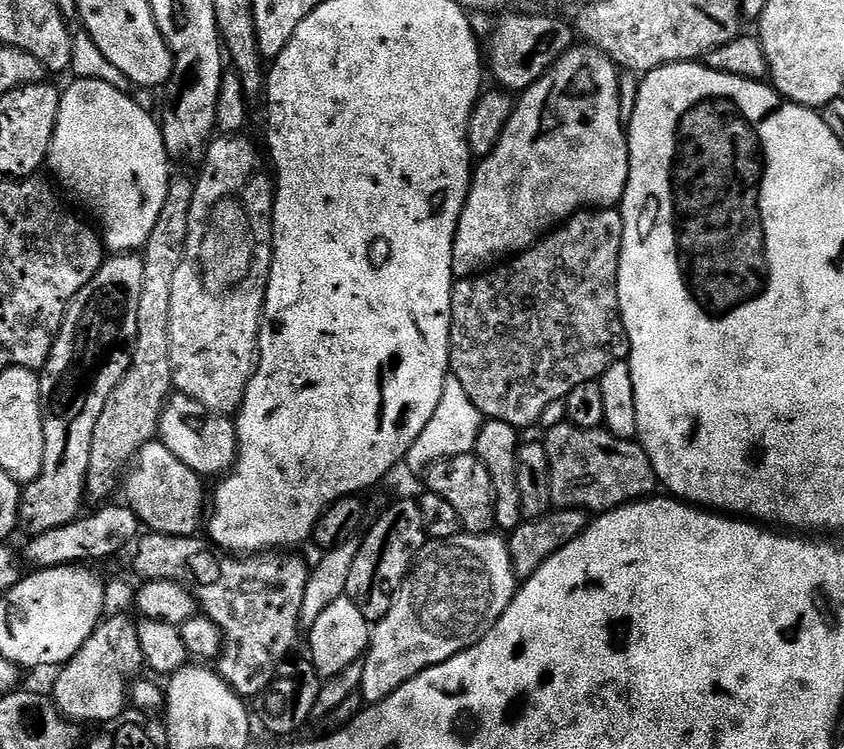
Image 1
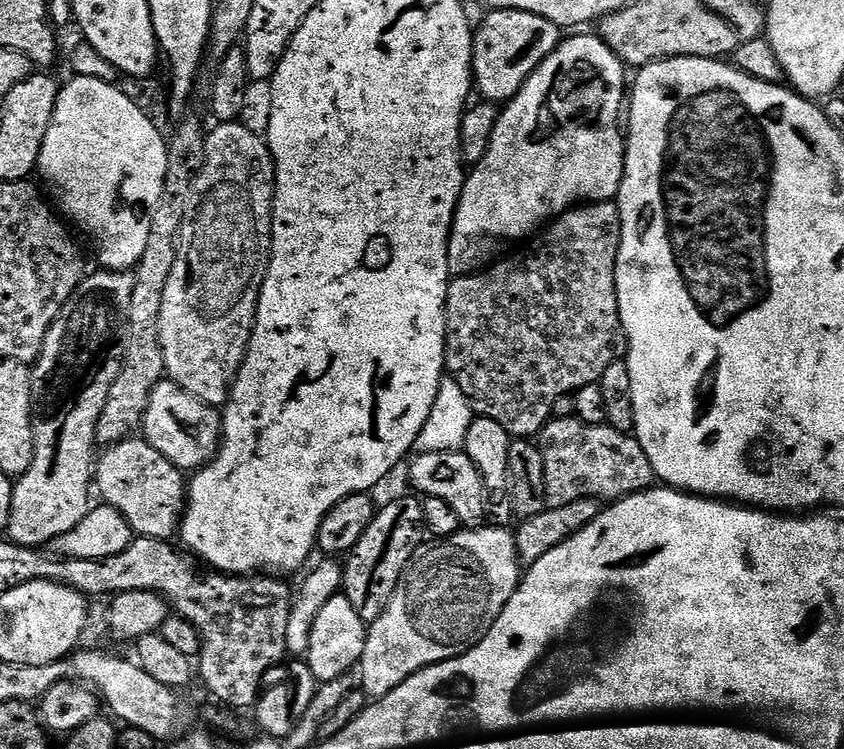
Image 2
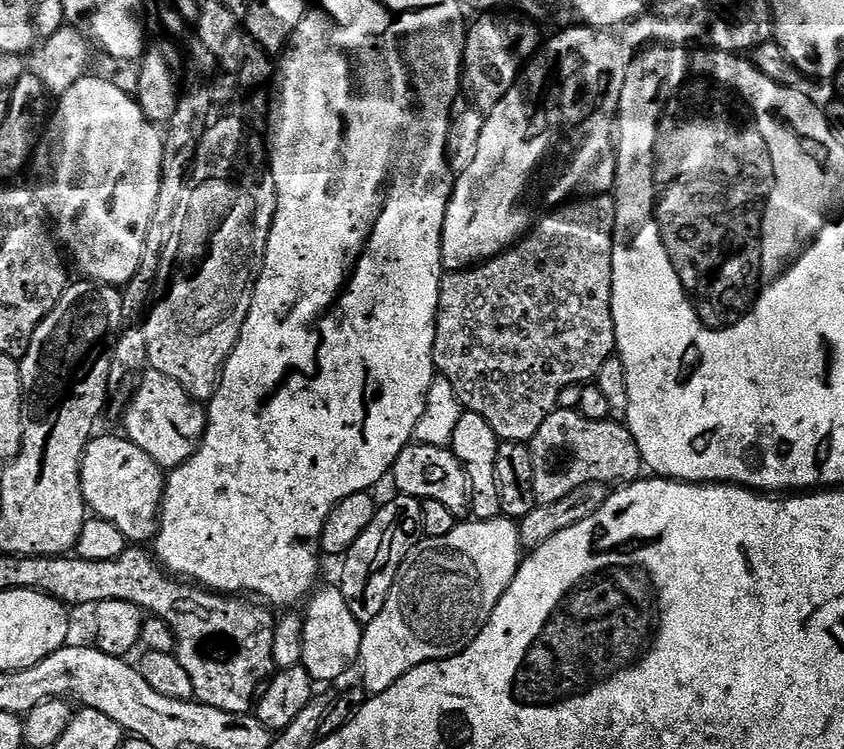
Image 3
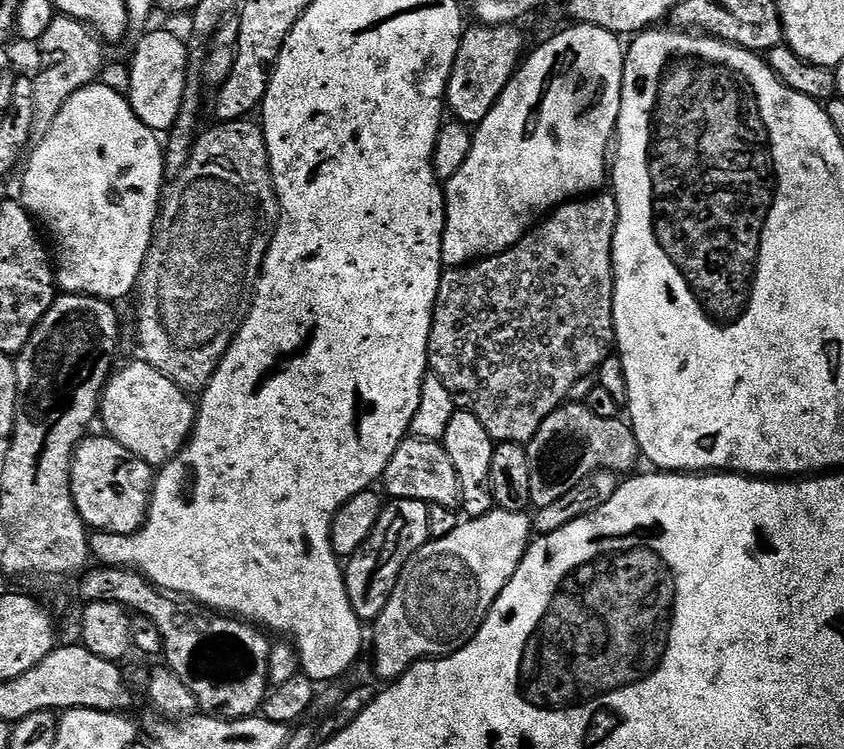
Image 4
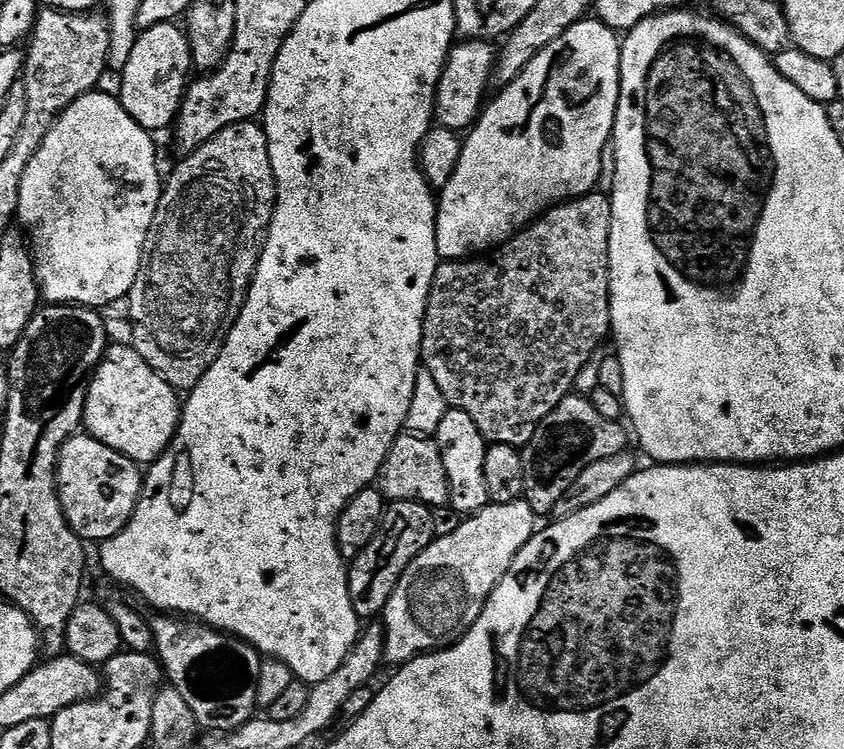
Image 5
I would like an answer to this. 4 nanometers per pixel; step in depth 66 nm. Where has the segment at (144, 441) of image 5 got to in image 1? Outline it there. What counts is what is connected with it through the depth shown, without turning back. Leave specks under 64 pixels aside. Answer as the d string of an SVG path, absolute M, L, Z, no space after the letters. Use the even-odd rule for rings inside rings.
M173 395L164 405L158 439L170 454L174 454L174 458L178 458L178 462L186 462L186 466L202 478L219 477L227 473L236 461L235 423L227 415L208 411L188 396Z

